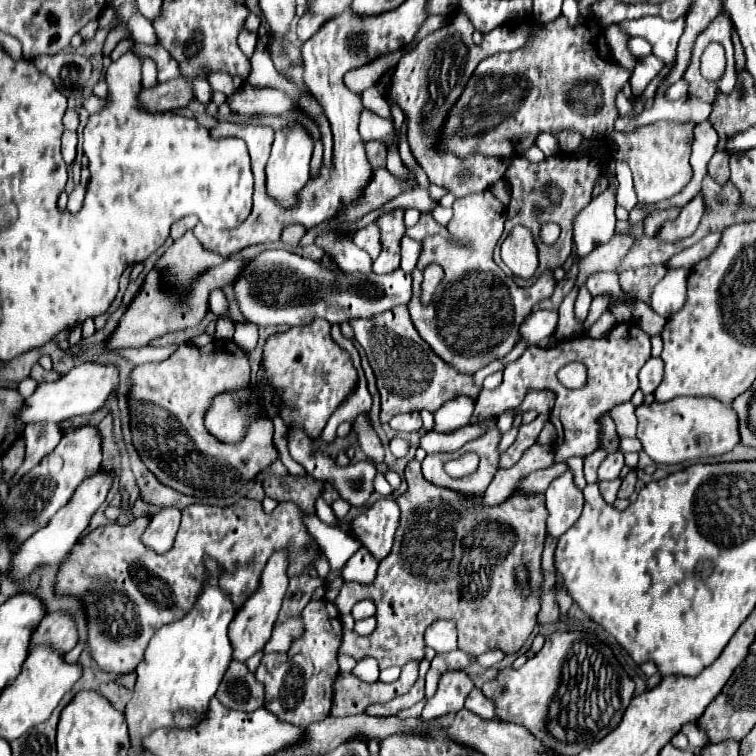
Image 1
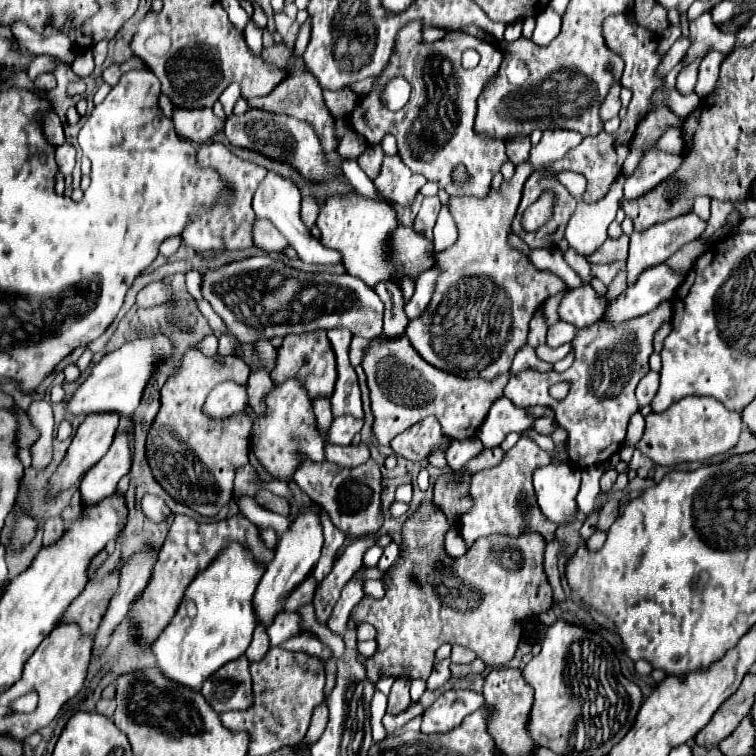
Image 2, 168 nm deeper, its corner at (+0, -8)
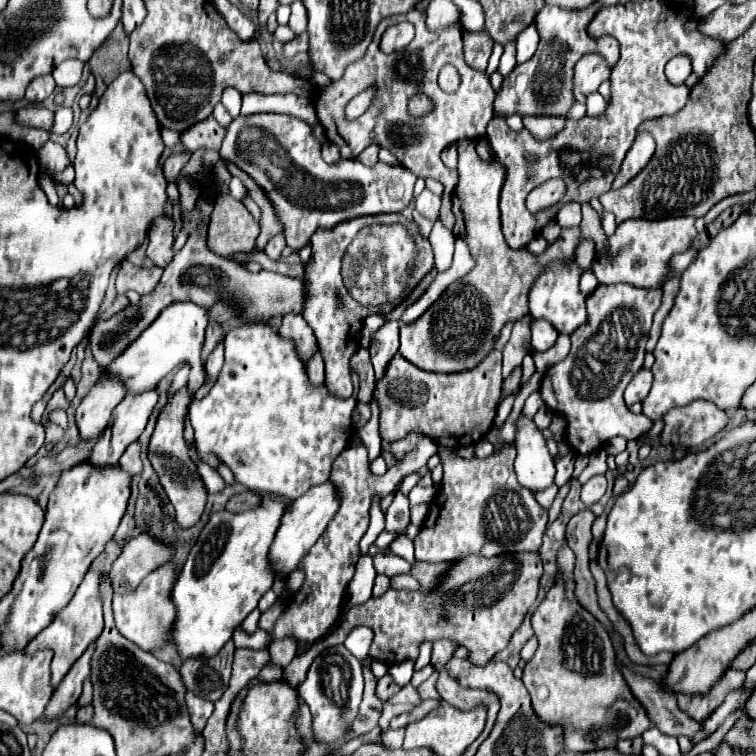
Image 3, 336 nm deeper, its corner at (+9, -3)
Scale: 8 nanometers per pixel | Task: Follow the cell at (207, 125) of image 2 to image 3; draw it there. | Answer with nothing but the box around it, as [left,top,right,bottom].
[180,117,226,153]

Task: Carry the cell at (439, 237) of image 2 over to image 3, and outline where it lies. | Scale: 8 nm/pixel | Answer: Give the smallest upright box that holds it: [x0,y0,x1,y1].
[430,221,454,271]

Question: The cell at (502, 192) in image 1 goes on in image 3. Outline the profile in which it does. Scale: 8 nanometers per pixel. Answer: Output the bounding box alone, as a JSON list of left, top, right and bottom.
[441,143,457,169]

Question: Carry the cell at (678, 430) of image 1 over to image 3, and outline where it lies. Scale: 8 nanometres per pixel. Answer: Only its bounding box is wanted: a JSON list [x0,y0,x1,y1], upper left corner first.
[662,401,728,447]

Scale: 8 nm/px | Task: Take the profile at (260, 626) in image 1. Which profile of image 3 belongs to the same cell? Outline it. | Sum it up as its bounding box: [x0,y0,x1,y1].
[270,481,340,573]

